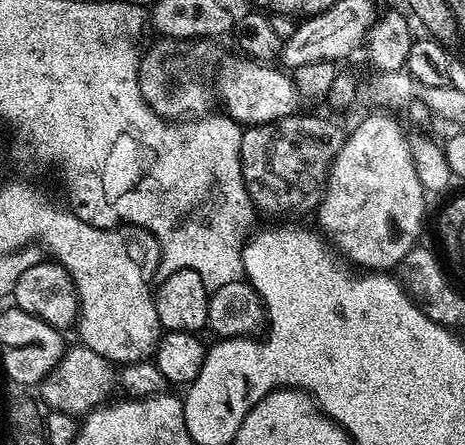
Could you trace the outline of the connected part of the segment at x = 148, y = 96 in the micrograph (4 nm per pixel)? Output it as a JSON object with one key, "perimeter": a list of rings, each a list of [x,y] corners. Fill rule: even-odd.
{"perimeter":[[[169,37],[159,38],[150,48],[141,52],[138,60],[138,84],[144,101],[155,113],[167,121],[178,121],[182,114],[186,117],[202,117],[211,110],[210,107],[210,78],[214,75],[214,67],[210,62],[214,55],[210,52],[211,44],[206,41],[183,41]]]}

